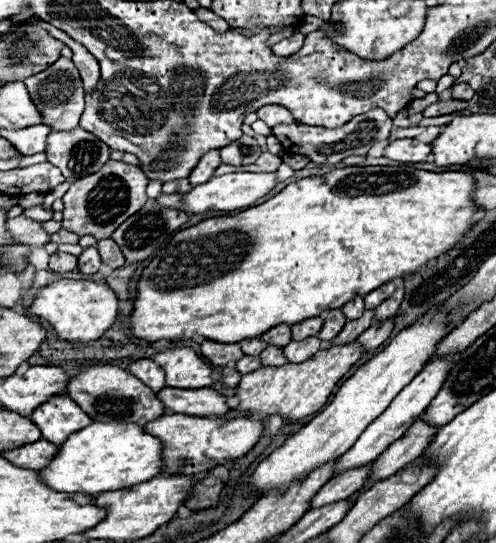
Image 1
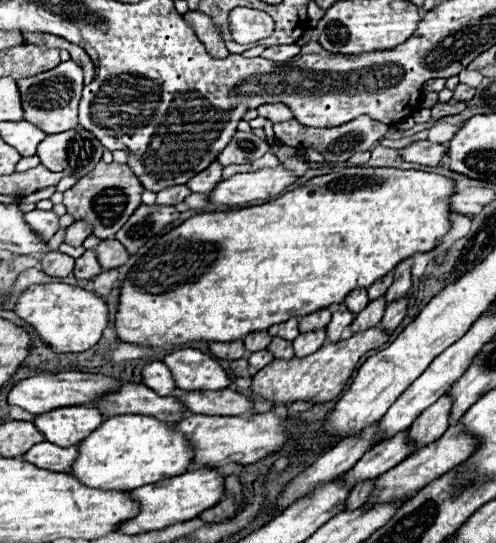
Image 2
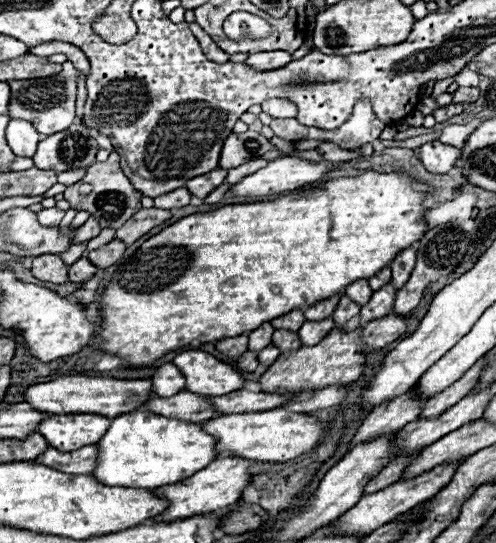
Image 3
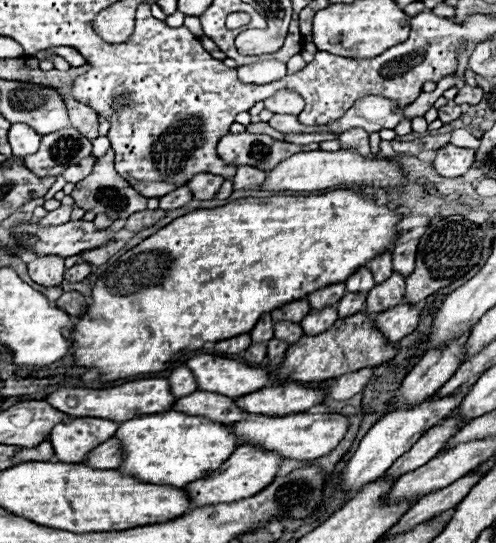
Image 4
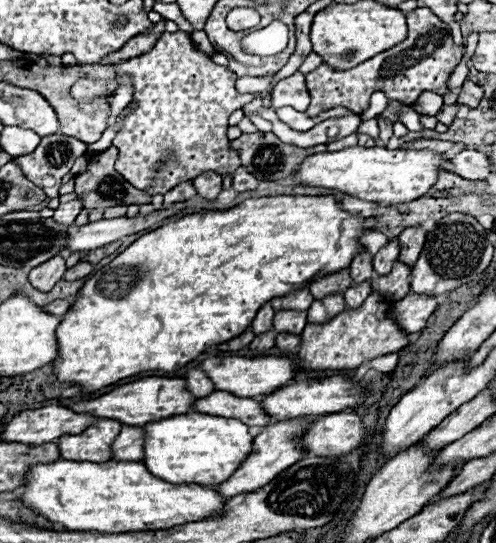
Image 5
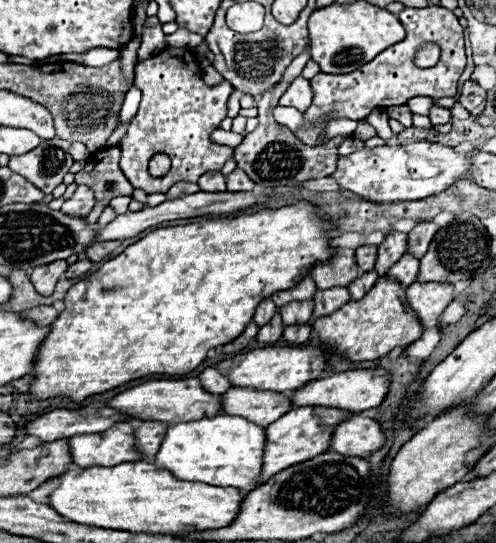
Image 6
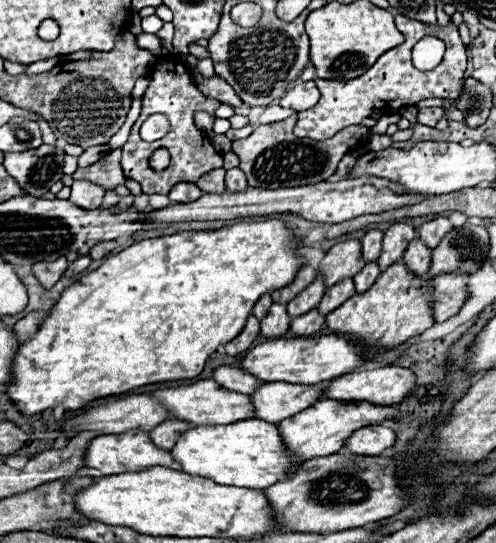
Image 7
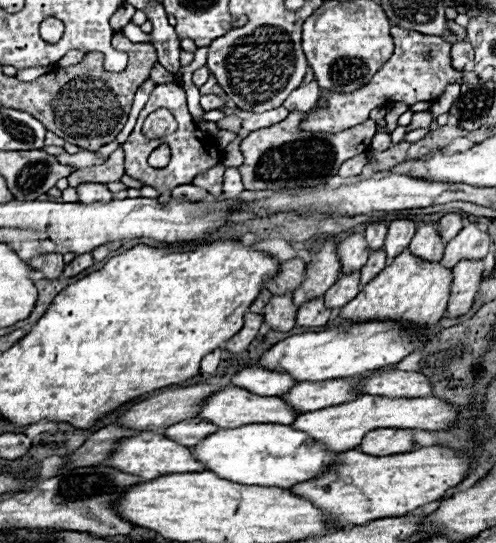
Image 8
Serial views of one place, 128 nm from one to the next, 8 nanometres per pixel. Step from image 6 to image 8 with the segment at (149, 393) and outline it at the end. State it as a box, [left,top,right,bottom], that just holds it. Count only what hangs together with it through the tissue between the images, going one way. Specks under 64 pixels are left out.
[200,388,300,428]

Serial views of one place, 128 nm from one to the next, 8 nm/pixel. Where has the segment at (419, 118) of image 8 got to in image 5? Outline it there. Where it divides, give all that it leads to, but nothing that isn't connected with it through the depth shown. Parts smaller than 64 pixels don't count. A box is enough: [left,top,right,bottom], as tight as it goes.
[436,104,458,126]

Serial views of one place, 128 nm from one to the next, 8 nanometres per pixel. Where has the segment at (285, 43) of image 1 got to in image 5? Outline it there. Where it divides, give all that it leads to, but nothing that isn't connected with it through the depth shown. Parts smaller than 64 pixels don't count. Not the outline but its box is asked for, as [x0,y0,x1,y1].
[236,76,272,94]

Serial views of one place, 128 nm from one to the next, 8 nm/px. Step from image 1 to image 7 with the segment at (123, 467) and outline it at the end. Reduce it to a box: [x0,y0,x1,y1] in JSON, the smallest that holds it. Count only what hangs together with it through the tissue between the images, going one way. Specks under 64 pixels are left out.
[172,418,306,490]

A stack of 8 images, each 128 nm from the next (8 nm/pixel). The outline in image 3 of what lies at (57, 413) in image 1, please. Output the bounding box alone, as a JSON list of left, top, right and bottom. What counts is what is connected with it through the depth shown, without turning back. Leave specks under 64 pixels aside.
[38,414,110,452]

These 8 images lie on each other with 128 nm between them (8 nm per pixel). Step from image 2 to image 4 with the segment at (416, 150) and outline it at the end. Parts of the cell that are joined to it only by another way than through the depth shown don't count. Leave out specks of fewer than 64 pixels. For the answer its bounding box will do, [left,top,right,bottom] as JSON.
[434,146,474,178]

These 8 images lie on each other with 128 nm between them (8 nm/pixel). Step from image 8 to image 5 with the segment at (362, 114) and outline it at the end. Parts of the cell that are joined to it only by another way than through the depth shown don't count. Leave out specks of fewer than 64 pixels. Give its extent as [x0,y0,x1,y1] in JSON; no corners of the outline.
[306,8,463,116]

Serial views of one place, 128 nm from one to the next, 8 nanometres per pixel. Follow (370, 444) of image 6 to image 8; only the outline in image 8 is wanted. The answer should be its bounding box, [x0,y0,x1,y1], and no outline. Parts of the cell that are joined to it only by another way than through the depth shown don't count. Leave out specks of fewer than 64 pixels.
[360,428,416,456]

